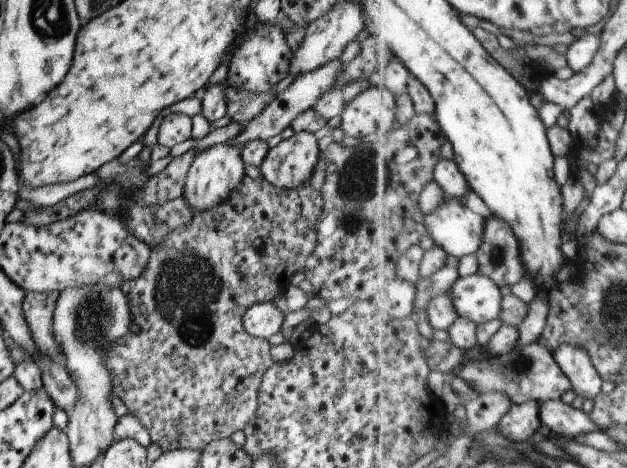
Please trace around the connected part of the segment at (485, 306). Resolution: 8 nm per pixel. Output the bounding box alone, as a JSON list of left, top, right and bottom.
[450,276,505,323]

